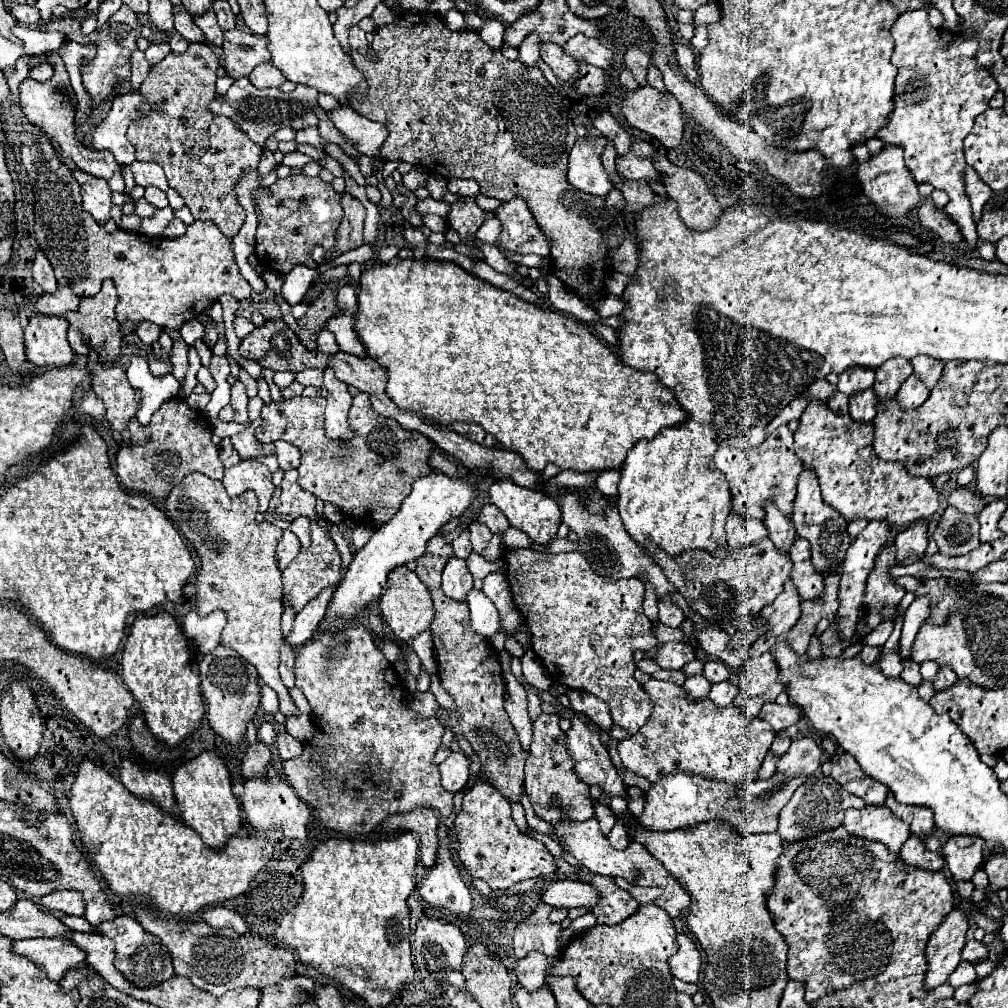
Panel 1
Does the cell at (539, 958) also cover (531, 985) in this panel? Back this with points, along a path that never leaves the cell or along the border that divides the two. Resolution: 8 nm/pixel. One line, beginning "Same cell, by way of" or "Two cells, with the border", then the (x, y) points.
Same cell, by way of (537, 972)

